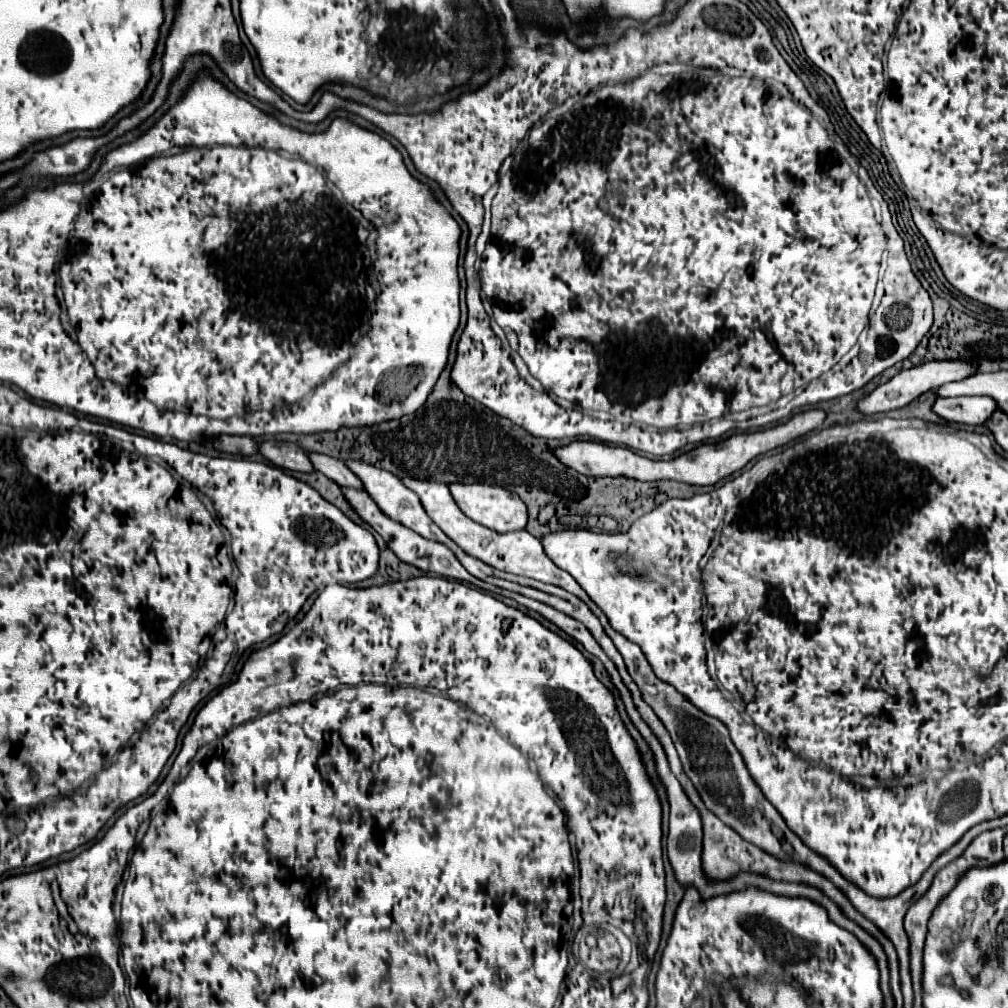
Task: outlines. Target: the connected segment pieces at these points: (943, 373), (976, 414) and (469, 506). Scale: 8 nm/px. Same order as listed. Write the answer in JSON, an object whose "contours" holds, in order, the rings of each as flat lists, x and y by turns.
{"contours":[[[927,362,927,364,921,364,921,366,913,366,909,370,901,370,889,382,877,386,871,394,867,394,865,398,861,398,857,402,857,412,865,414,865,416,873,416,873,414,879,414,879,412,889,412,889,410,895,410,895,408,903,408,911,400,915,400,917,396,921,396,923,392,935,390,935,388,947,384,947,382,963,380,963,378,971,376,973,372,975,372,973,364,969,364,969,362]],[[983,396,937,398,933,404,933,412,945,422,957,422,957,424,969,424,969,426,983,424,995,408,997,408,995,402]],[[449,484,449,492,463,510,463,514,477,524,491,528,495,532,511,532,511,530,521,530,527,524,527,508,521,502,521,498,501,486,491,486,491,484]]]}

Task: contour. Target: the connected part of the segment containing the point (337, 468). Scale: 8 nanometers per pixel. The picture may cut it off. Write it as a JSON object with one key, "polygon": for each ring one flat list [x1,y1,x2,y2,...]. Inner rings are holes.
{"polygon":[[307,450,307,458,313,462,315,472,325,474,327,478,331,478,333,482,337,482,339,486,353,486,353,488,363,488,361,482,357,482,357,478,353,478,353,472,347,470,347,466,343,464,343,460,319,454,319,452,311,452]]}

